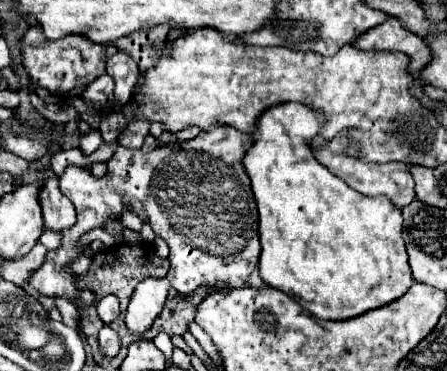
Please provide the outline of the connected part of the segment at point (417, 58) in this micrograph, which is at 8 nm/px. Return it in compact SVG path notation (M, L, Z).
M387 18L383 24L359 34L353 46L361 50L397 50L409 56L409 74L419 74L419 70L431 60L431 50L423 38L411 34L395 22L395 18Z

